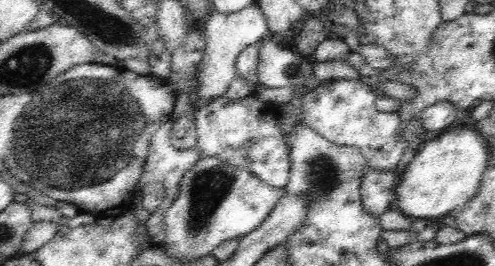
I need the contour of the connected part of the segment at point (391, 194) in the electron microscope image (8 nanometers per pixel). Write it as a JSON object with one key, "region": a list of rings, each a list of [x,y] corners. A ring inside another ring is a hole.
{"region":[[[369,168],[365,170],[360,185],[362,206],[376,218],[392,206],[396,199],[395,187],[398,173]]]}

